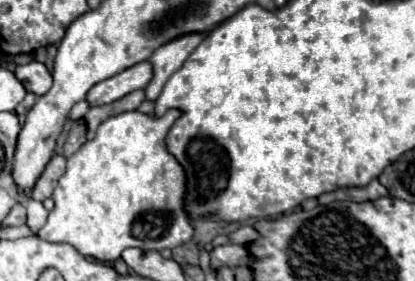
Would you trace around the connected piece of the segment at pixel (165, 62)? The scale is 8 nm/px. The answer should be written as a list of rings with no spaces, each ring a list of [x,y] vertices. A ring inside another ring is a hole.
[[[186,34],[180,36],[156,50],[148,62],[152,64],[152,80],[146,86],[146,98],[156,100],[162,92],[166,80],[184,64],[184,60],[192,54],[192,50],[202,42],[202,34]]]

